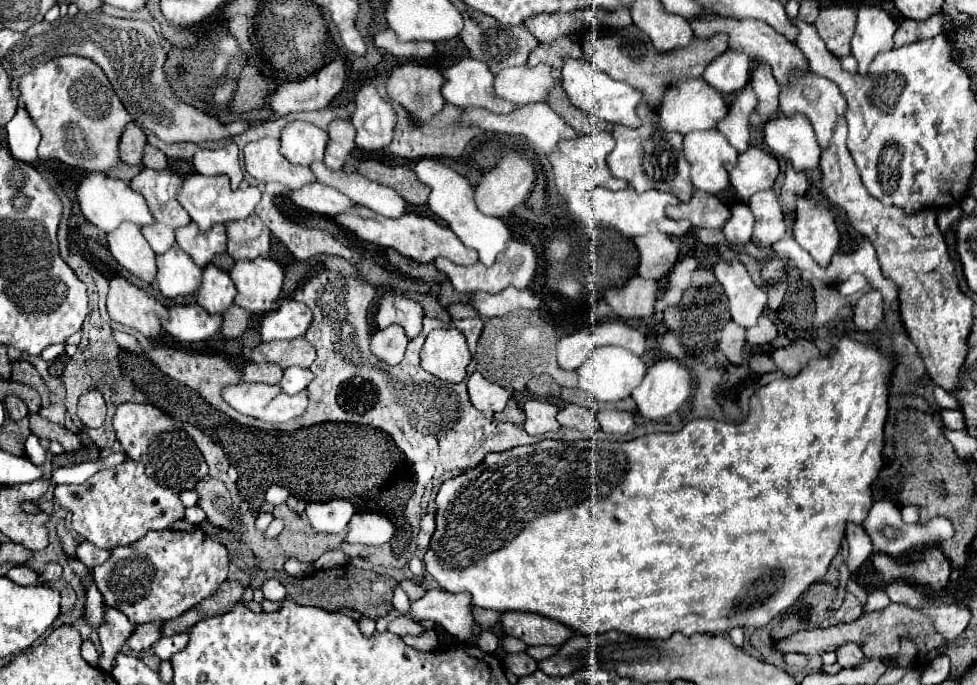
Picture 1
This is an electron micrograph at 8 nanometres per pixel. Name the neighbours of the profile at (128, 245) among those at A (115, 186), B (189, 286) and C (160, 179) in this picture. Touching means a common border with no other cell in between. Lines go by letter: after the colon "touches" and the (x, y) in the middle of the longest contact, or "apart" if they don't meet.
A: touches (124, 223)
B: touches (157, 269)
C: touches (147, 241)

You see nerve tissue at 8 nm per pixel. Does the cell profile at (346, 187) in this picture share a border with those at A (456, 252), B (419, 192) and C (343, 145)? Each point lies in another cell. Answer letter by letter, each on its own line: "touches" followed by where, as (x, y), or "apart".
A: touches (379, 213)
B: touches (383, 185)
C: touches (331, 169)

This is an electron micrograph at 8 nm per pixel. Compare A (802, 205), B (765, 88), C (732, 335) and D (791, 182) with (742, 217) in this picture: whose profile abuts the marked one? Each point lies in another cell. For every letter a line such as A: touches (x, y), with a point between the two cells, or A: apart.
A: apart
B: apart
C: apart
D: apart

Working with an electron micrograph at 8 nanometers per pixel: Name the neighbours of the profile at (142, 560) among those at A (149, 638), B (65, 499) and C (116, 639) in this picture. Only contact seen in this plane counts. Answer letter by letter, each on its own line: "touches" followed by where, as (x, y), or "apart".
A: touches (148, 623)
B: touches (142, 537)
C: touches (122, 612)

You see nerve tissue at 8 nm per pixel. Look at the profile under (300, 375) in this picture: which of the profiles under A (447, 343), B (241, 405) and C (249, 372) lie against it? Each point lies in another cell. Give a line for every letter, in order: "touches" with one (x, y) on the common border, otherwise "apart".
A: apart
B: touches (288, 393)
C: touches (281, 376)

